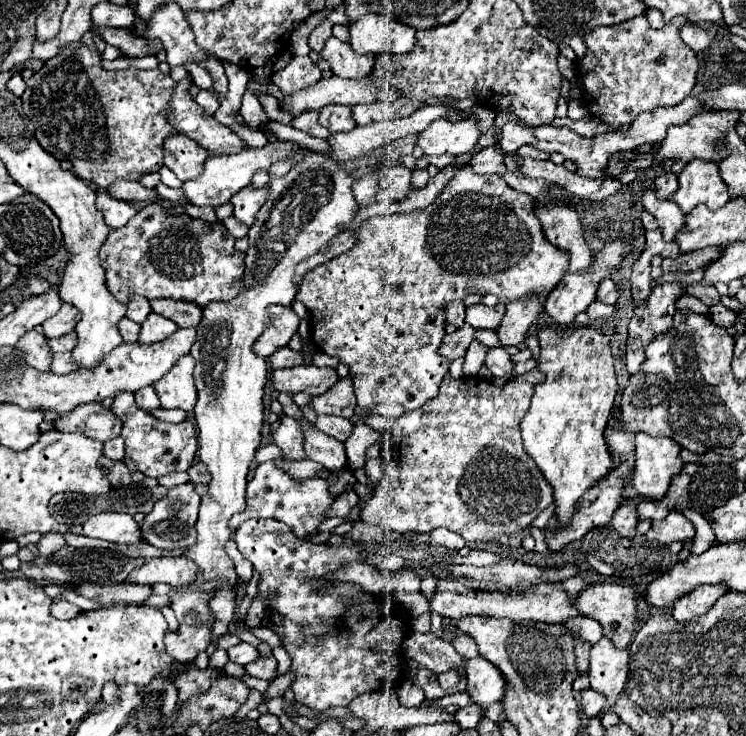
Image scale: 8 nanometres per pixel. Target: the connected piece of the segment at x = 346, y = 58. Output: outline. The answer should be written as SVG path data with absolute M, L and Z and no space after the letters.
M335 37L327 39L319 55L329 63L335 75L345 79L361 79L373 69L373 55L359 55L349 47L349 43L343 43Z

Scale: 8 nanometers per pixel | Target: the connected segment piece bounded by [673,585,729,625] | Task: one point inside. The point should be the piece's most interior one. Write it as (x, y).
(698, 602)

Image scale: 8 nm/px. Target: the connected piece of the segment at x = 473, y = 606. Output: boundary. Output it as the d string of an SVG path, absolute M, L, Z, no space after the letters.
M571 577L559 583L541 583L535 585L533 591L525 591L525 595L497 595L497 593L483 593L463 587L455 581L439 581L437 591L429 599L429 607L433 613L439 613L445 619L459 621L467 615L481 615L481 617L509 617L511 621L543 621L543 623L563 623L571 617L577 617L577 611L569 607L569 599L573 599L573 591L579 591L585 585L583 579Z

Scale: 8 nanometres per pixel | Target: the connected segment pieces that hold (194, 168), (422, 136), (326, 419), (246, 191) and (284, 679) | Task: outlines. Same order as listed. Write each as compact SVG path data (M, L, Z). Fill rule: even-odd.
M169 135L163 143L165 165L181 179L193 179L197 171L201 171L201 163L207 159L205 149L201 149L193 139L187 135Z
M469 115L459 121L449 121L447 117L435 119L425 131L419 133L417 145L425 155L441 155L453 153L463 155L475 149L481 131L477 127L477 117Z
M317 415L315 427L319 431L335 437L337 441L345 441L353 431L353 423L349 419L341 419L341 417L333 417L333 415Z
M243 187L241 191L237 191L237 195L233 195L231 203L233 203L233 217L239 219L241 223L245 223L247 227L251 227L257 219L257 213L261 209L261 205L265 203L265 187L263 189L251 189L251 187Z
M285 673L277 679L271 681L269 689L263 693L263 699L273 699L273 697L281 697L285 693L285 689L291 685L291 673Z

